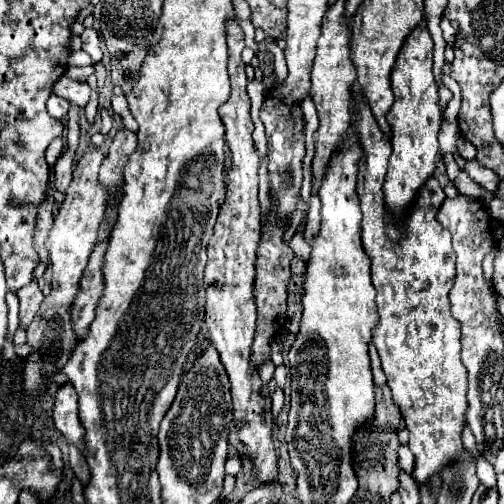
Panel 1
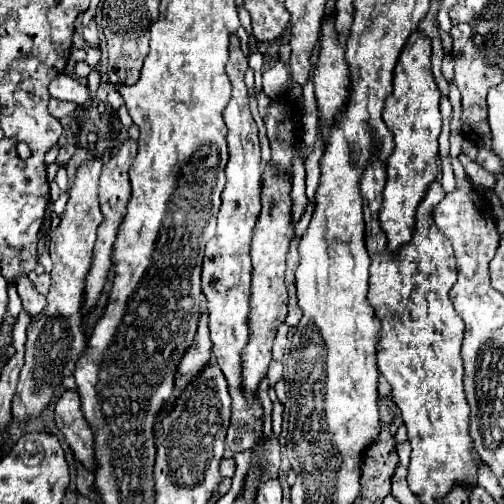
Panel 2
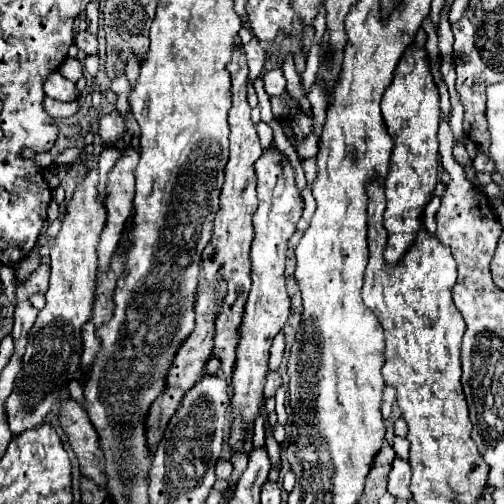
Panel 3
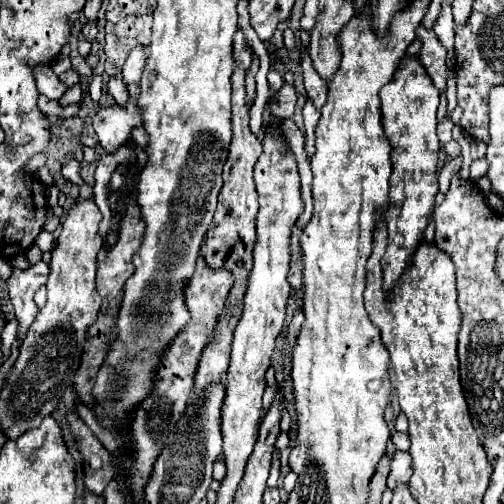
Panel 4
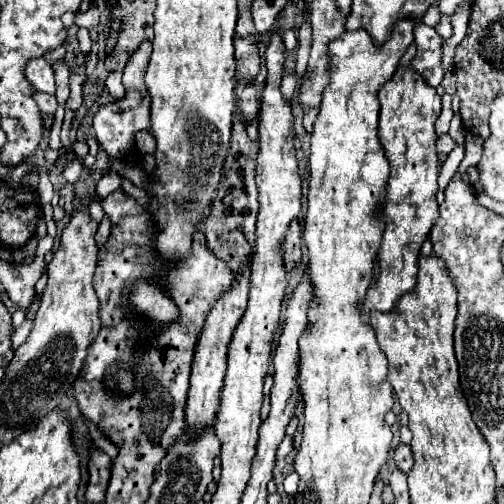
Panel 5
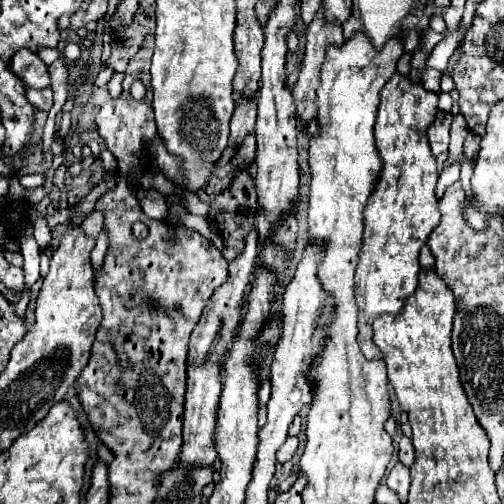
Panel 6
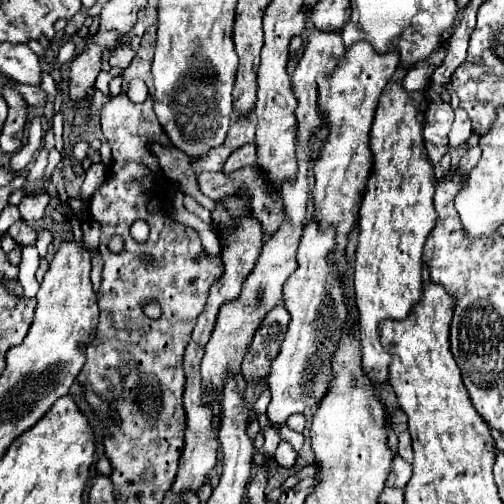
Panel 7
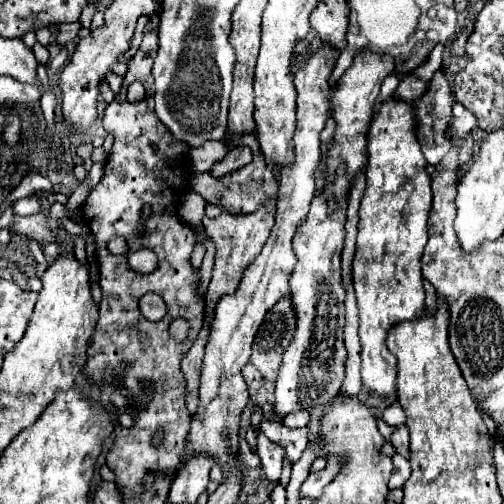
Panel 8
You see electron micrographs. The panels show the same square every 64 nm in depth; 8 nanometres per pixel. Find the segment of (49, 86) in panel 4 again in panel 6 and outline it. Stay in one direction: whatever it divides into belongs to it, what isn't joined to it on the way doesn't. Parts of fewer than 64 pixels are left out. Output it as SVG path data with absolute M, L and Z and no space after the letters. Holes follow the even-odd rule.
M20 48L8 62L12 72L30 88L48 88L50 86L50 76L44 66L44 62L30 52L28 48Z

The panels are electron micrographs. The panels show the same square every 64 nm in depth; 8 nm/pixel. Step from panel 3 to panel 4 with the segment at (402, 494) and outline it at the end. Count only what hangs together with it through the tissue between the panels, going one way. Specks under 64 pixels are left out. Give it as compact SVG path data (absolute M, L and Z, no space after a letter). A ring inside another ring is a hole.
M398 450L392 458L392 470L388 476L388 488L394 488L396 484L406 484L412 476L412 456L408 452Z

